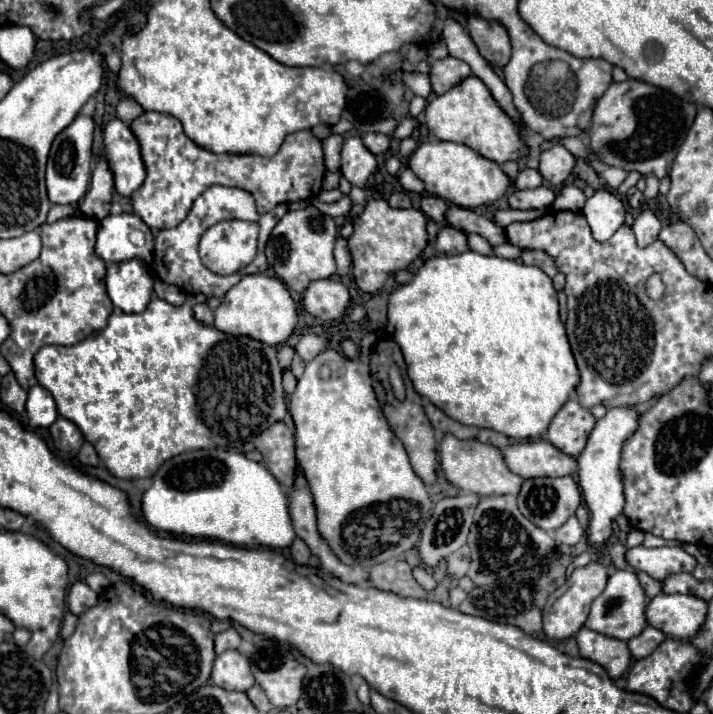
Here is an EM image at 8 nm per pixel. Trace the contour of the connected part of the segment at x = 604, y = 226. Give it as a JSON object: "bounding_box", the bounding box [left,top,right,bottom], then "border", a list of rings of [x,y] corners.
{"bounding_box":[581,188,627,240],"border":[[[609,188],[595,190],[595,194],[587,198],[581,212],[587,218],[595,240],[607,240],[625,222],[627,214],[621,198]]]}

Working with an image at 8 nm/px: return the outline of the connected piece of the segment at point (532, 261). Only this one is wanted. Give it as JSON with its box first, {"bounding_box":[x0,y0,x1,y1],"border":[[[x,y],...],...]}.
{"bounding_box":[521,250,557,276],"border":[[[523,250],[521,254],[521,260],[529,266],[537,266],[541,268],[547,276],[555,276],[557,274],[557,268],[555,268],[555,260],[551,260],[551,256],[547,256],[547,252],[543,250]]]}

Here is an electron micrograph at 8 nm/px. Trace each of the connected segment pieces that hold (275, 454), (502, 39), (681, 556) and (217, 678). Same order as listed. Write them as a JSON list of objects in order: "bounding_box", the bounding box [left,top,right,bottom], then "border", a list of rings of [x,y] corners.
[{"bounding_box":[255,422,297,488],"border":[[[277,422],[255,438],[255,448],[263,454],[263,464],[269,472],[285,486],[291,488],[297,460],[293,446],[293,432],[285,426],[285,422]]]},{"bounding_box":[469,16,511,68],"border":[[[469,16],[469,34],[479,48],[481,56],[493,68],[503,68],[511,58],[511,44],[507,30],[497,22],[487,22],[477,16]]]},{"bounding_box":[625,546,697,580],"border":[[[667,546],[629,548],[625,558],[635,570],[647,572],[655,580],[663,580],[667,574],[675,574],[675,572],[693,572],[697,564],[695,556],[691,556],[683,548],[667,548]]]},{"bounding_box":[211,650,255,690],"border":[[[227,650],[215,658],[211,680],[225,690],[249,690],[255,684],[249,660],[237,650]]]}]

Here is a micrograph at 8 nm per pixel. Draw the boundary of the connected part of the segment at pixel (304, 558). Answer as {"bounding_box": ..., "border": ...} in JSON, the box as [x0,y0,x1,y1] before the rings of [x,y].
{"bounding_box":[291,538,311,564],"border":[[[295,538],[295,542],[291,544],[291,558],[297,564],[307,564],[309,556],[311,556],[311,550],[307,548],[307,544],[301,538]]]}

